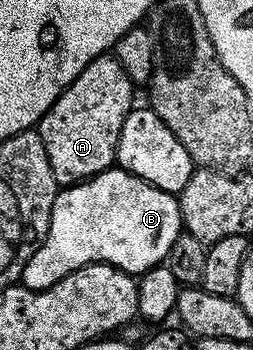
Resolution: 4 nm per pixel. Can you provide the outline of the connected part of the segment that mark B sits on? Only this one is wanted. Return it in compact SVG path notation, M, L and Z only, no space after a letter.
M112 167L86 181L60 188L53 203L47 237L39 250L28 259L21 281L28 289L47 289L82 265L96 263L115 265L126 273L142 275L154 265L166 262L169 247L173 247L182 229L183 217L179 213L179 198L176 194L161 191L124 169Z

